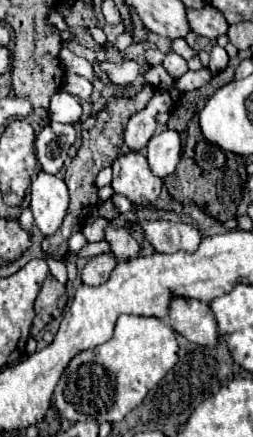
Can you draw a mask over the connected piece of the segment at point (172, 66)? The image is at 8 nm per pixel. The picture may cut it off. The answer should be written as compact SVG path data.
M170 51L170 53L166 55L166 59L164 59L162 65L164 65L164 69L166 69L172 77L180 77L180 75L184 75L184 73L188 71L186 59L180 57L180 55L174 53L174 51Z

